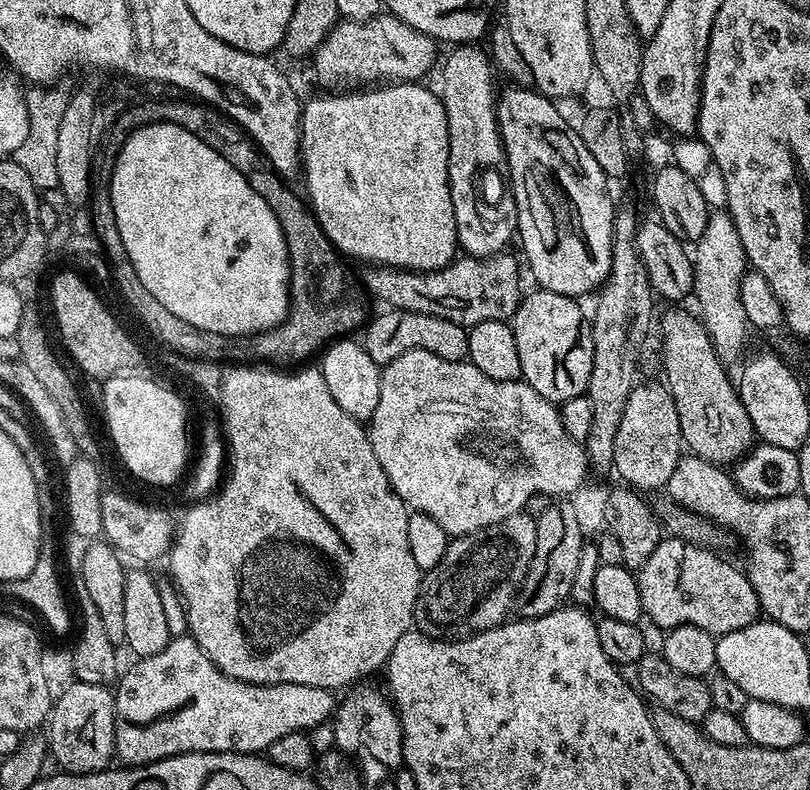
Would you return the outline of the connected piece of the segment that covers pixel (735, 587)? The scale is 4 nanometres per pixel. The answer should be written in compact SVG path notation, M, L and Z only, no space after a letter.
M661 539L636 576L642 594L643 615L665 630L693 624L717 638L755 624L762 613L747 571L740 569L739 572L730 561L716 555L720 554L686 540Z

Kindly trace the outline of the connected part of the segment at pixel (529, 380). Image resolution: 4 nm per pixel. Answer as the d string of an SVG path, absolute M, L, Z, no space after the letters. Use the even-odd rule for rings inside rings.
M542 287L535 291L521 299L510 321L514 343L518 346L518 362L522 362L520 375L524 383L542 394L542 398L559 406L588 391L594 358L592 325L573 297L554 294Z

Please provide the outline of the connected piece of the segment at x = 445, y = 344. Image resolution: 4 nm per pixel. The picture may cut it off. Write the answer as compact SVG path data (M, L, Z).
M384 310L381 316L373 315L367 321L363 334L362 343L366 354L370 354L370 358L374 358L374 362L381 366L394 362L394 358L410 350L426 350L430 354L438 354L438 358L447 360L468 359L468 329L458 322L450 322L446 318L430 314Z

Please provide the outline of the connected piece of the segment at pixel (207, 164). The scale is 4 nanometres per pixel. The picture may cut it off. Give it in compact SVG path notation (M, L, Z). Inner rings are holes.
M153 122L141 124L132 129L123 141L120 153L116 156L116 165L112 168L112 181L106 184L114 218L118 220L118 234L122 234L123 255L127 263L134 266L138 276L144 277L146 285L152 288L152 294L160 301L168 304L171 312L184 315L190 326L198 326L198 330L210 330L223 336L254 336L268 331L281 324L288 312L289 304L289 255L288 244L284 241L282 226L278 226L278 218L274 218L274 210L266 206L266 202L250 186L245 173L234 170L214 146L206 146L198 134L190 134L190 130L182 130L182 126L169 122Z

